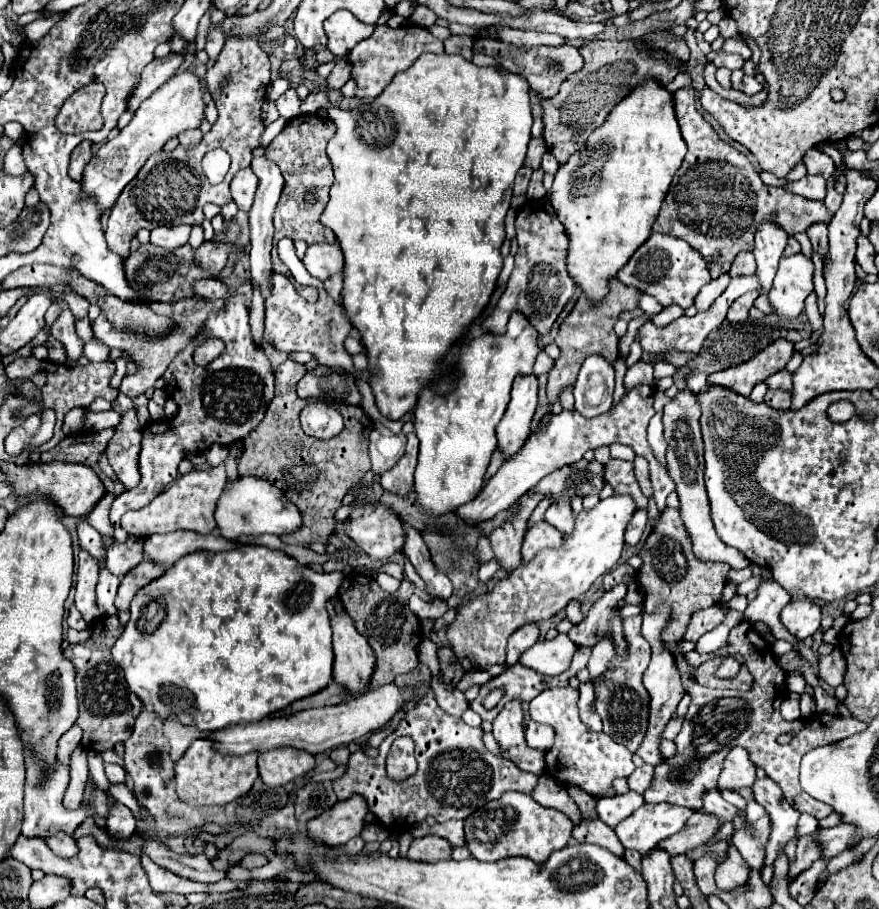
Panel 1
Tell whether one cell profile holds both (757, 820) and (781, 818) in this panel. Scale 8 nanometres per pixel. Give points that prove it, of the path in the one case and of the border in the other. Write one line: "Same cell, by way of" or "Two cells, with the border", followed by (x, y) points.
Two cells, with the border (755, 801), (758, 804), (760, 804), (760, 806), (764, 807), (764, 810), (766, 810), (771, 822), (771, 832), (766, 846), (766, 855), (762, 868)

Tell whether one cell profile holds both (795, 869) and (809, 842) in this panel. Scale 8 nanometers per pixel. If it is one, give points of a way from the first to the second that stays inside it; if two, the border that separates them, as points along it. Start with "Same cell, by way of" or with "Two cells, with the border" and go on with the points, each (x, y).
Same cell, by way of (807, 856)

